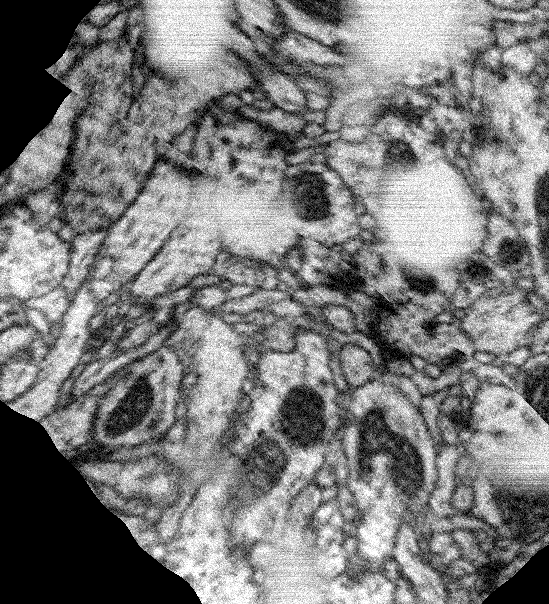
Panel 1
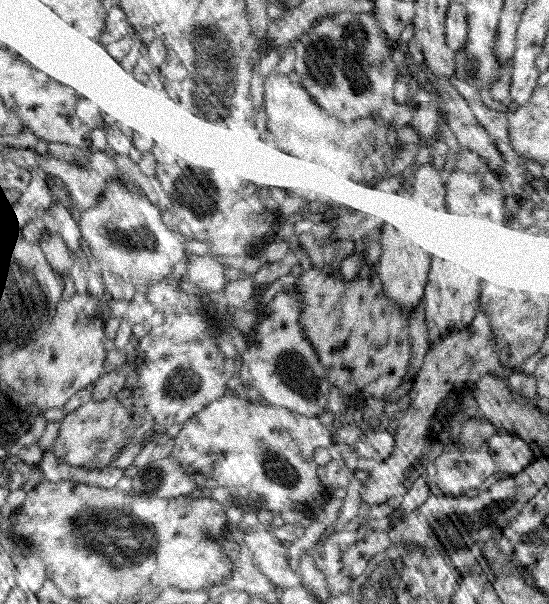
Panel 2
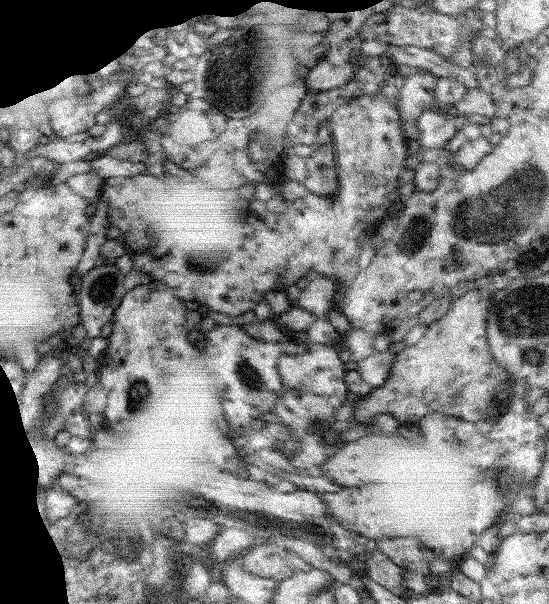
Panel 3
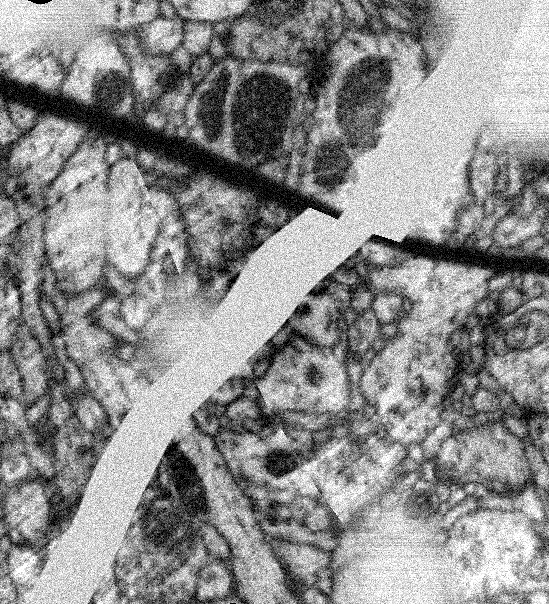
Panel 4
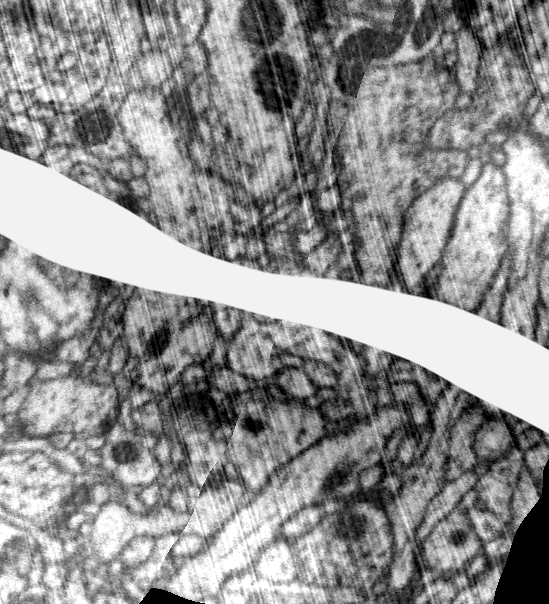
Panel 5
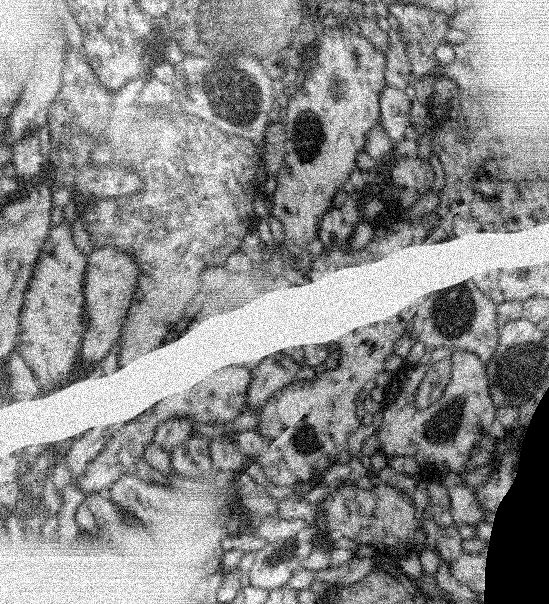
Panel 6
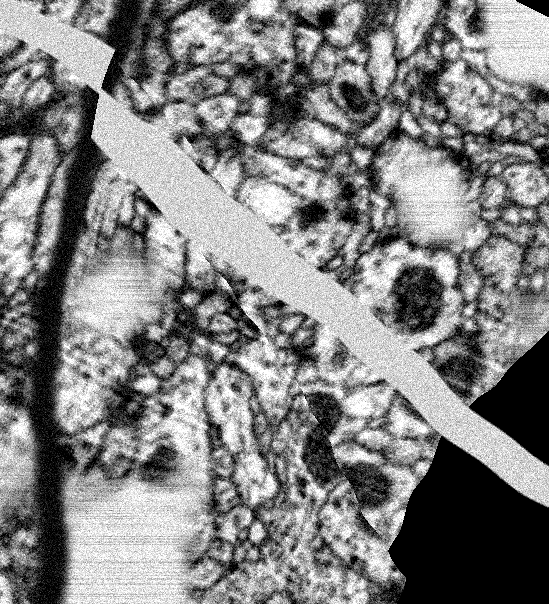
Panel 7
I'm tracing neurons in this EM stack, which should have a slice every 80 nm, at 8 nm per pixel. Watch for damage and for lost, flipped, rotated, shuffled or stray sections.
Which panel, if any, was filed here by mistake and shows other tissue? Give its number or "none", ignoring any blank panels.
none

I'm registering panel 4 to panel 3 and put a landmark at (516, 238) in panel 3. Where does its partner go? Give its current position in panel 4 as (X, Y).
(335, 91)

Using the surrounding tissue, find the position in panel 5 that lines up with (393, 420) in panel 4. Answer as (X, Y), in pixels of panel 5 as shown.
(166, 370)

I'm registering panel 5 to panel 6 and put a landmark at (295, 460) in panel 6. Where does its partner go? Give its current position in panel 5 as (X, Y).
(158, 363)

